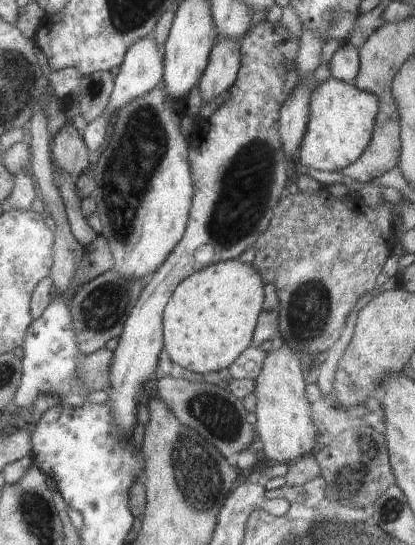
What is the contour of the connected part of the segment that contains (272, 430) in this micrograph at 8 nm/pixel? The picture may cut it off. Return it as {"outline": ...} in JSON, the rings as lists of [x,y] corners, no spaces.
{"outline":[[[282,346],[277,350],[271,350],[267,353],[260,375],[255,379],[256,388],[254,394],[257,397],[257,405],[255,405],[256,423],[254,426],[257,434],[257,444],[261,444],[269,464],[277,463],[294,463],[302,456],[309,455],[319,446],[315,440],[316,426],[311,420],[311,406],[305,397],[305,387],[307,379],[305,379],[302,363],[297,353],[289,347]]]}

